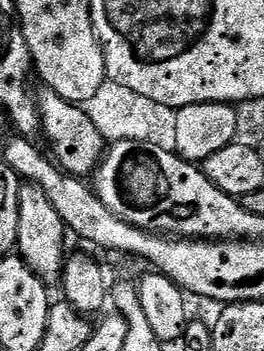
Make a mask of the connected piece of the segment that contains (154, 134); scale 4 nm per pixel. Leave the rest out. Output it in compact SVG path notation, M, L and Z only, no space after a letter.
M106 81L102 89L98 89L94 97L90 97L86 110L90 121L94 121L94 129L98 129L98 133L102 133L109 144L118 141L142 141L158 145L167 151L176 150L176 111L166 105L158 105L158 101L150 101L150 97L142 97L142 93L134 93L134 89L126 89L126 85Z

